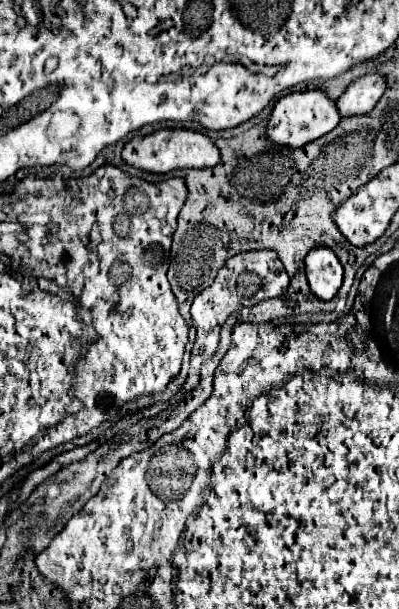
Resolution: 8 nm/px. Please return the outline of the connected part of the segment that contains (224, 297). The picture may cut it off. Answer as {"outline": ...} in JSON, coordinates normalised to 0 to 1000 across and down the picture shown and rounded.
{"outline":[[[617,412],[576,422],[566,435],[546,445],[536,465],[516,471],[501,484],[491,484],[481,498],[481,527],[501,547],[501,583],[511,589],[526,589],[531,583],[516,583],[516,570],[536,570],[546,563],[551,537],[561,527],[607,504],[647,501],[662,491],[702,488],[722,475],[722,452],[712,445],[712,435],[702,422],[687,412]]]}

